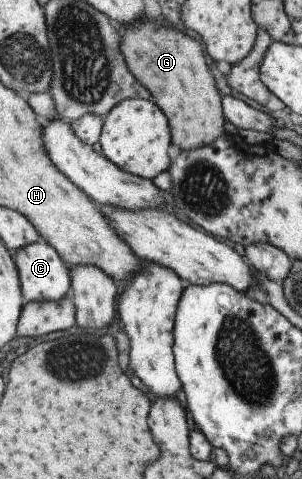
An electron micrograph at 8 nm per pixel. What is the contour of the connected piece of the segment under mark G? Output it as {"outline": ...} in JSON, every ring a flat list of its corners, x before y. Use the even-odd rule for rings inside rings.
{"outline":[[151,18,133,22,120,29,120,50,128,65,129,71,139,80,151,93,152,101,161,108,167,116,172,135,172,143,179,145,181,150,190,150,213,143,222,133,226,117,222,108,221,95,217,89,215,78,210,67,205,62,205,55,199,42,176,28,168,25,160,25]]}

